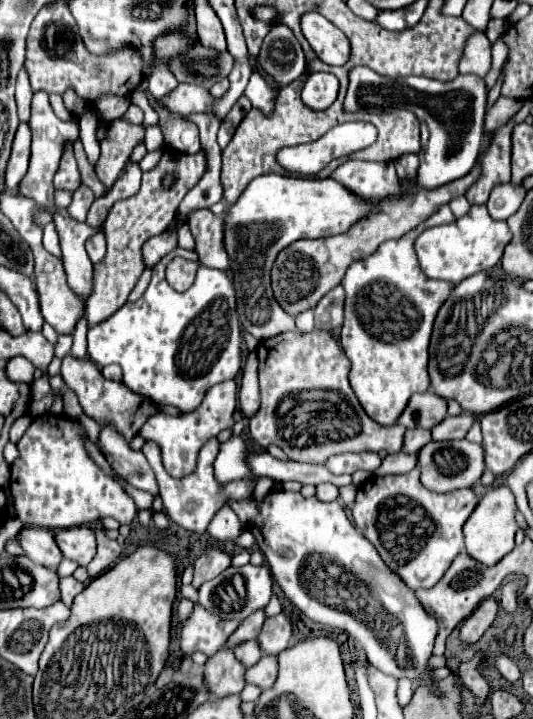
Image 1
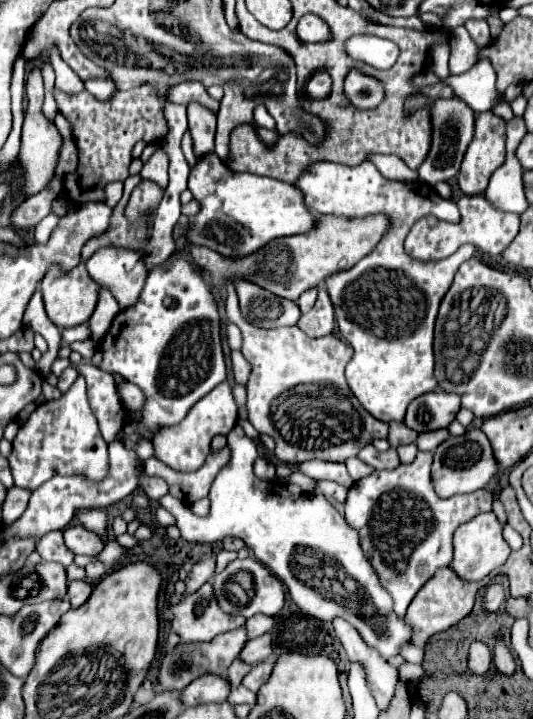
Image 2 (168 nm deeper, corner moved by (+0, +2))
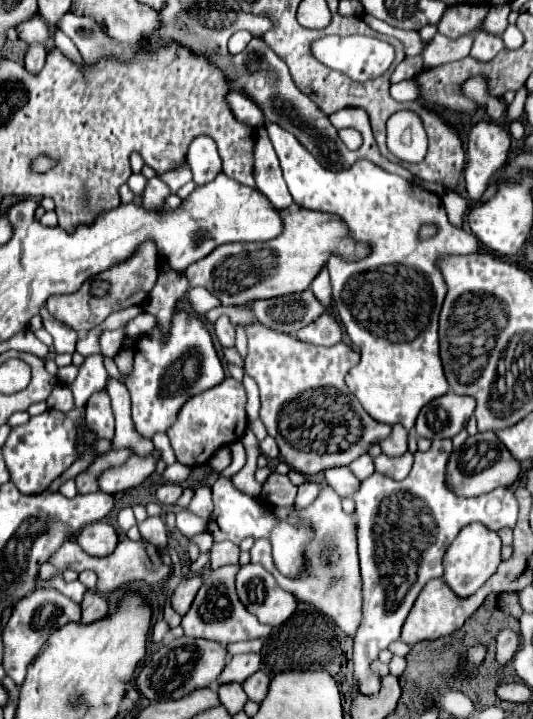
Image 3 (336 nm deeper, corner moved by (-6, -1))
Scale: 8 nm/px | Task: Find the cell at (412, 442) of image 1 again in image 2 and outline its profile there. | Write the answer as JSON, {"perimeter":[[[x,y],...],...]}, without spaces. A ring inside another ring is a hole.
{"perimeter":[[[390,423],[390,431],[388,431],[388,443],[390,447],[400,447],[400,445],[408,445],[414,443],[418,437],[416,431],[412,431],[410,427],[406,427],[404,423]]]}

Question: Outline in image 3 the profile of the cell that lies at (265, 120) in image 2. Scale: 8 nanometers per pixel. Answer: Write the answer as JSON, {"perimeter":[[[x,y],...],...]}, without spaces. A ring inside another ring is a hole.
{"perimeter":[[[266,124],[274,150],[280,158],[280,166],[284,170],[284,180],[294,202],[302,208],[312,208],[320,212],[334,212],[348,222],[350,234],[356,240],[370,242],[372,252],[368,258],[360,260],[358,264],[344,262],[340,258],[330,258],[326,268],[330,272],[332,294],[334,294],[334,308],[338,312],[340,322],[344,324],[352,344],[360,350],[360,364],[346,374],[346,384],[350,392],[358,398],[362,408],[378,422],[386,422],[390,426],[402,424],[410,430],[416,422],[418,412],[430,400],[448,392],[448,382],[442,372],[440,354],[438,354],[438,316],[446,296],[446,282],[440,274],[436,262],[444,256],[466,256],[478,252],[478,240],[474,234],[466,232],[462,226],[454,226],[444,210],[444,204],[438,194],[420,188],[404,180],[402,176],[390,174],[380,166],[372,164],[370,160],[358,160],[354,166],[346,170],[328,170],[318,164],[318,160],[284,128],[278,124]],[[432,222],[440,224],[438,236],[418,242],[418,226]]]}

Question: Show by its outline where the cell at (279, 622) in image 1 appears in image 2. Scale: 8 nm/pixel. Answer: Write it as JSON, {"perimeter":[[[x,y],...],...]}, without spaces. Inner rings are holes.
{"perimeter":[[[266,633],[262,637],[256,637],[256,639],[248,641],[244,651],[238,655],[238,659],[248,663],[248,665],[256,665],[256,663],[264,661],[270,653],[272,653],[272,635]]]}

